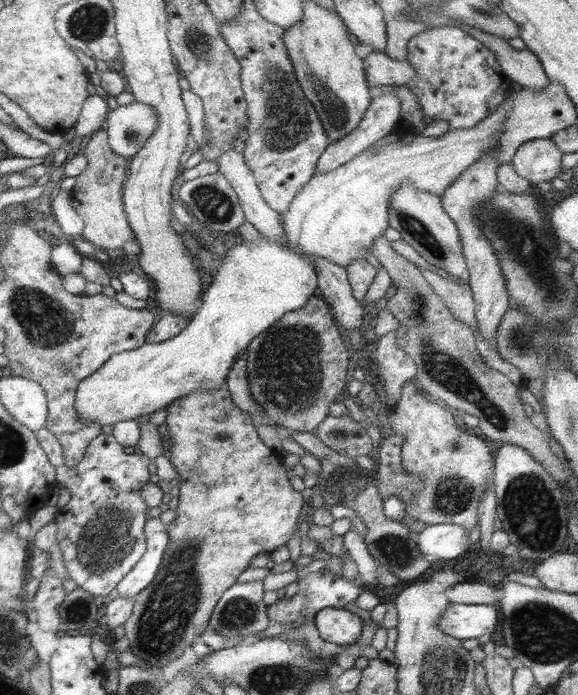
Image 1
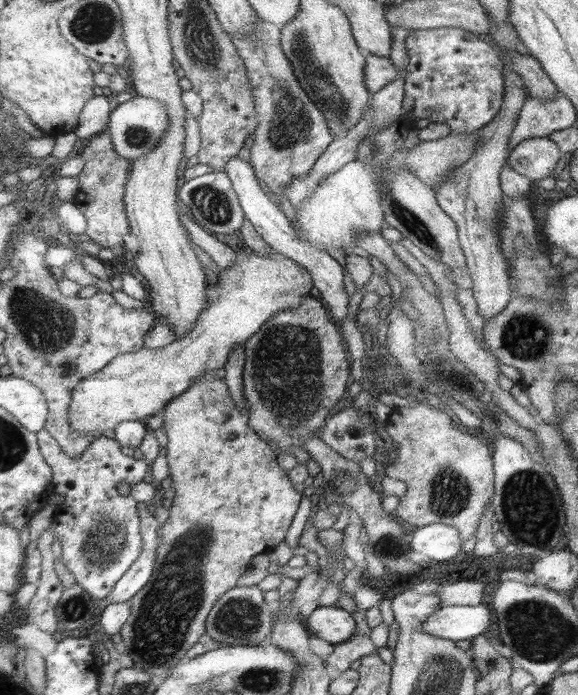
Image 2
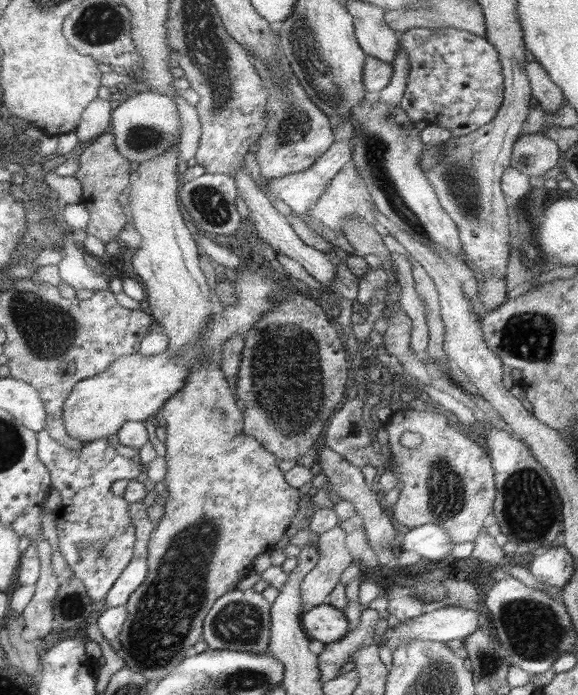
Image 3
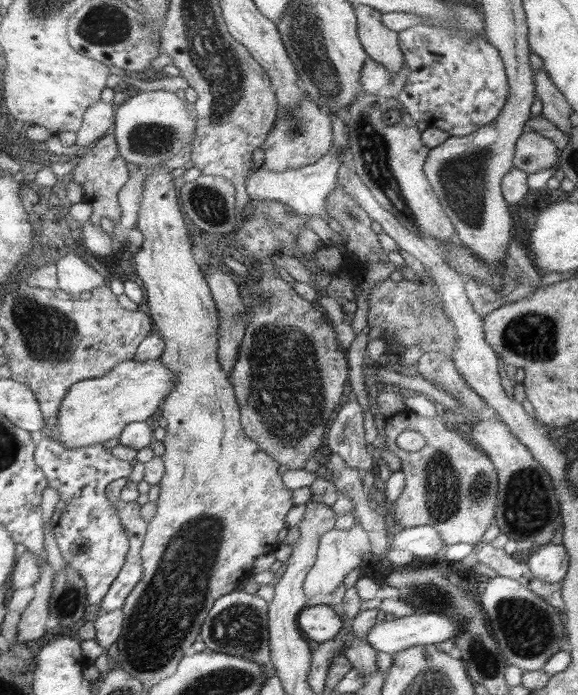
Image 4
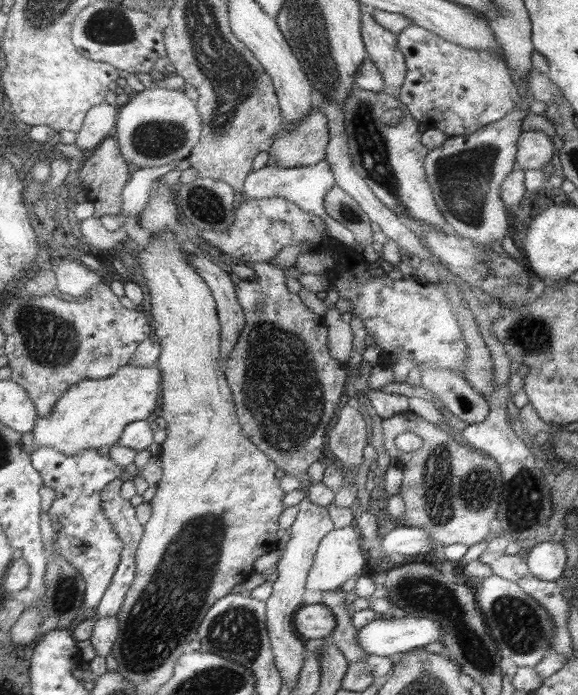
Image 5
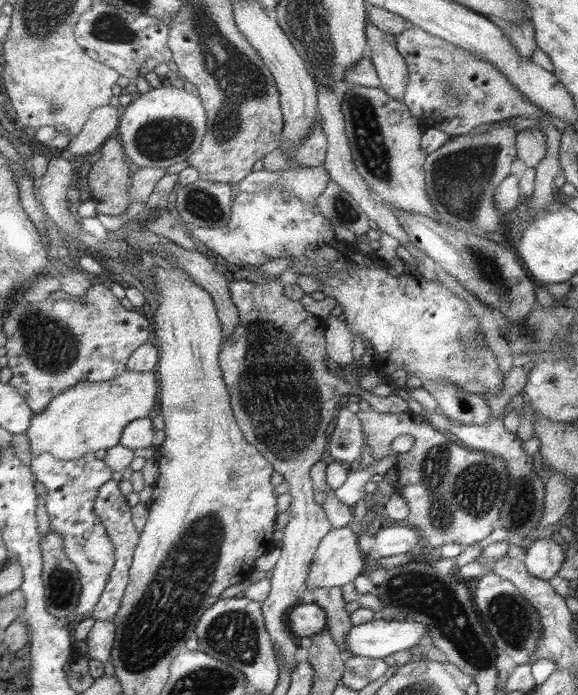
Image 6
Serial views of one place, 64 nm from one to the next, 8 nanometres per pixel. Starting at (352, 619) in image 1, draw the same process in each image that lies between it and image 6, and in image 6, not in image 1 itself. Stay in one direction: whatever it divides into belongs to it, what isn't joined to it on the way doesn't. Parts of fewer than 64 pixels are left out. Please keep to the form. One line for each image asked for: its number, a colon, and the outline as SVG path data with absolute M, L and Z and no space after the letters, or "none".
2: M323 606L309 618L309 630L331 646L345 644L357 636L357 620L351 612L335 606Z
3: M329 602L319 608L313 608L309 614L305 614L303 624L313 640L323 642L327 646L331 642L343 640L349 634L347 632L349 630L347 616L343 614L343 610L331 606Z
4: M323 604L323 606L313 606L307 608L301 614L299 626L303 628L305 636L317 644L335 640L339 632L343 632L345 620L341 620L341 610L333 608L331 604Z
5: M313 604L313 606L299 608L297 618L295 618L295 626L307 642L309 640L323 640L325 642L337 630L339 620L327 604Z
6: M299 604L289 616L289 626L297 638L313 638L329 630L329 612L319 604Z

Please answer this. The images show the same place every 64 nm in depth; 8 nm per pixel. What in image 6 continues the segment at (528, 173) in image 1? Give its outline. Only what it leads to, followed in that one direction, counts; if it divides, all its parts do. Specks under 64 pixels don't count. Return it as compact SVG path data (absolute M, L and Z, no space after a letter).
M539 128L523 130L517 134L517 160L525 168L535 170L537 164L541 164L541 160L545 160L547 150L549 150L547 138Z

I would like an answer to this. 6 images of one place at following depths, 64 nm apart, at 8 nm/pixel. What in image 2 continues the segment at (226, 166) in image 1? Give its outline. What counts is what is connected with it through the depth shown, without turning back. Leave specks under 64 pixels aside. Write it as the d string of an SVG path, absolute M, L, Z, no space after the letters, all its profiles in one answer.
M235 156L235 158L227 164L225 172L227 172L229 180L233 182L237 194L239 194L239 198L241 198L241 206L243 206L243 210L245 210L249 222L255 226L257 234L265 240L267 246L273 246L275 250L287 254L289 258L293 258L293 260L297 260L299 264L303 264L303 266L309 268L309 272L313 274L313 280L315 280L315 288L321 292L321 300L327 304L329 312L333 314L333 320L335 320L337 324L343 324L343 320L349 318L349 294L347 294L347 288L345 288L345 268L343 268L329 252L321 252L321 250L317 250L317 248L313 248L313 246L307 246L307 244L299 238L297 230L293 228L293 222L291 222L291 220L285 216L285 212L279 210L279 208L275 206L275 202L271 202L271 198L263 192L259 180L257 180L257 174L255 174L255 170L253 170L253 166L251 166L249 162L245 162L245 160L241 160L241 158Z

